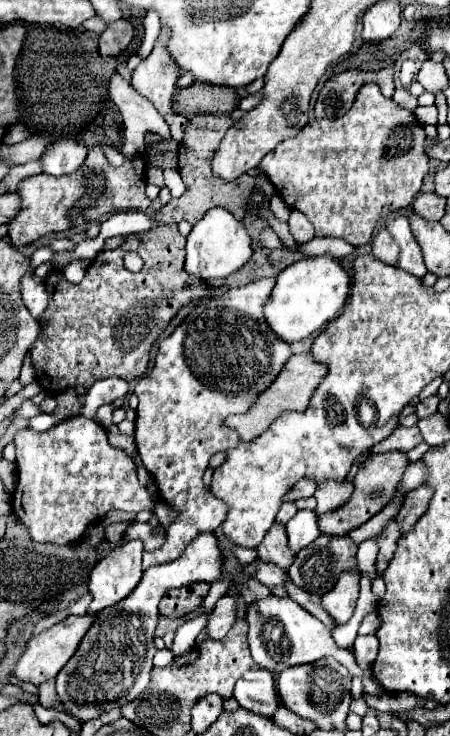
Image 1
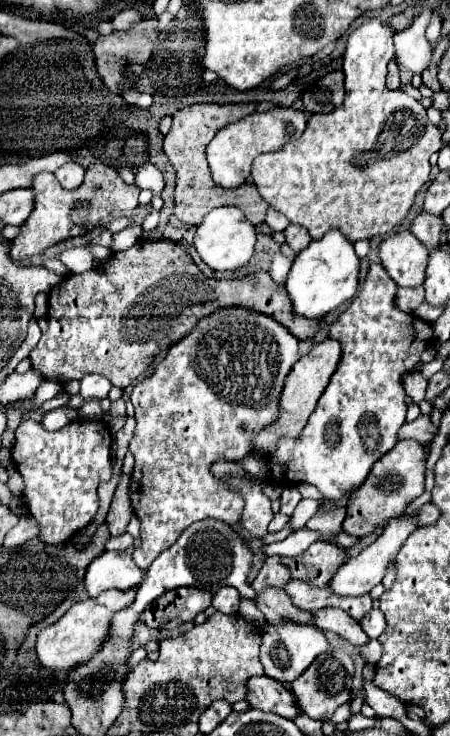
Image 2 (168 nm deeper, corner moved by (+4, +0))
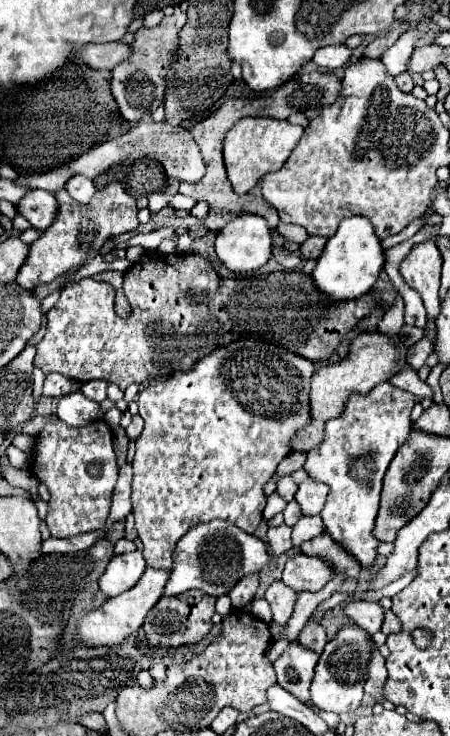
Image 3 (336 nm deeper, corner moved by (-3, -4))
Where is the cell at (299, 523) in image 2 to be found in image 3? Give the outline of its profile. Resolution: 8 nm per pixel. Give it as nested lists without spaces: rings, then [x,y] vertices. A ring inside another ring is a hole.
[[[311,477],[299,483],[299,489],[295,493],[295,501],[299,503],[303,515],[317,515],[323,509],[325,497],[327,497],[327,485]]]

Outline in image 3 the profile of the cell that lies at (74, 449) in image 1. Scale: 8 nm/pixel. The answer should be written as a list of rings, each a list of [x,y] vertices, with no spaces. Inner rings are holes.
[[[99,419],[83,427],[69,427],[63,421],[53,421],[49,423],[41,433],[39,433],[39,447],[33,455],[31,471],[35,477],[47,485],[51,493],[49,501],[49,515],[47,515],[47,527],[53,537],[71,537],[79,533],[89,533],[89,531],[99,531],[105,527],[105,521],[109,517],[111,509],[111,495],[113,487],[117,481],[117,459],[113,453],[113,433],[109,425]]]

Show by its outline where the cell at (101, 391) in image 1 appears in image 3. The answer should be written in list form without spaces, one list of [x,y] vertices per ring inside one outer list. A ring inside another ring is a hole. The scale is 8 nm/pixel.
[[[87,381],[81,385],[81,393],[87,397],[87,399],[93,399],[93,401],[103,401],[107,399],[107,381]]]

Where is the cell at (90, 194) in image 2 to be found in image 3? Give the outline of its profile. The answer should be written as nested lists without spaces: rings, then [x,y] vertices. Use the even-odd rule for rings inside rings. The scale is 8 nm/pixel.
[[[117,181],[109,183],[105,189],[99,189],[89,205],[75,203],[65,189],[57,191],[55,197],[59,199],[59,213],[55,217],[55,223],[49,229],[45,229],[43,235],[31,245],[27,263],[21,267],[17,275],[17,283],[27,291],[51,283],[55,277],[85,265],[101,251],[109,237],[135,231],[139,225],[135,197],[129,195]]]

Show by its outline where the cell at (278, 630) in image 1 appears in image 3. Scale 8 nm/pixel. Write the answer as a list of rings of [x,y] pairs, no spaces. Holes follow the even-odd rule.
[[[289,645],[285,653],[273,663],[279,685],[295,695],[301,703],[309,703],[309,685],[315,675],[319,655],[301,645]]]

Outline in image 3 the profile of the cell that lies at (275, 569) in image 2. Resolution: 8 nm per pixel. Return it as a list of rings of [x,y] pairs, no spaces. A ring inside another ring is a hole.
[[[275,581],[267,593],[265,593],[265,599],[269,601],[271,605],[271,613],[273,613],[273,623],[279,625],[279,627],[285,627],[291,613],[293,613],[293,607],[295,607],[295,601],[297,601],[297,593],[283,585],[281,581]]]

